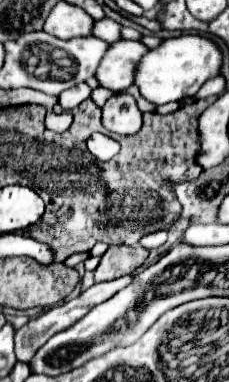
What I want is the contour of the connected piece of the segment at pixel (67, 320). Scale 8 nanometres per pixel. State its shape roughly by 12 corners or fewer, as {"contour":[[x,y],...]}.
{"contour":[[134,275],[94,283],[16,331],[16,357],[30,363],[58,331],[132,283]]}

